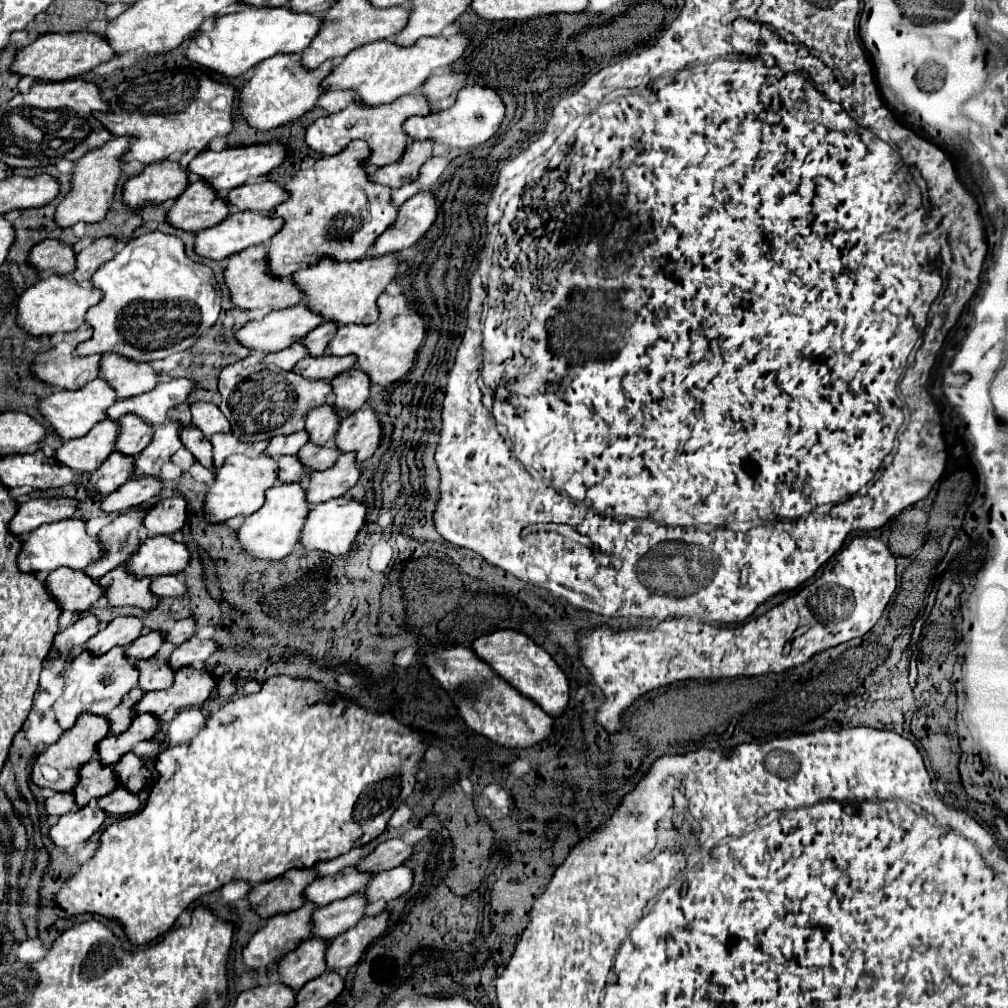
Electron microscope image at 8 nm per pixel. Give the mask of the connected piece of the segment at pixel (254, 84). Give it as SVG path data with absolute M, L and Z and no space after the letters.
M274 55L272 59L258 63L250 81L242 85L238 115L246 119L250 127L260 131L274 129L288 121L294 121L316 105L318 97L324 93L324 89L320 87L322 83L320 79L324 79L330 73L330 69L332 69L332 61L326 61L318 69L310 71L304 69L300 65L300 59L294 55Z

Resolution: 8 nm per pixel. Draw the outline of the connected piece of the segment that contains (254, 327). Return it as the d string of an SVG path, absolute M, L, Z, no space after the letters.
M300 303L284 311L270 311L260 321L246 323L236 331L234 339L250 351L276 353L296 341L302 341L304 335L308 335L312 327L318 327L320 323L322 317Z

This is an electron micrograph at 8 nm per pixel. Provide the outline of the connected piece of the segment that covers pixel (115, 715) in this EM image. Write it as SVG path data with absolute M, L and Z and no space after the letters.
M138 687L132 689L128 695L124 695L124 699L120 701L120 707L116 707L116 711L110 711L108 715L104 715L110 725L110 729L108 729L110 735L120 735L132 723L132 707L142 695L144 695L144 691L140 691Z

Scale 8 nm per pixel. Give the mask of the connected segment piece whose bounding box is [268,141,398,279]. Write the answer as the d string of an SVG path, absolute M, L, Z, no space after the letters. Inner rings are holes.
M364 141L350 143L344 151L318 159L312 167L300 169L282 187L288 193L288 201L280 203L270 215L284 219L284 227L268 243L268 273L278 279L288 279L292 273L304 267L316 265L318 259L330 257L336 261L360 261L374 239L382 235L394 221L396 209L390 205L390 189L366 179L362 159L370 149ZM338 213L356 215L362 221L360 231L354 231L348 239L336 239L332 235L332 219Z

